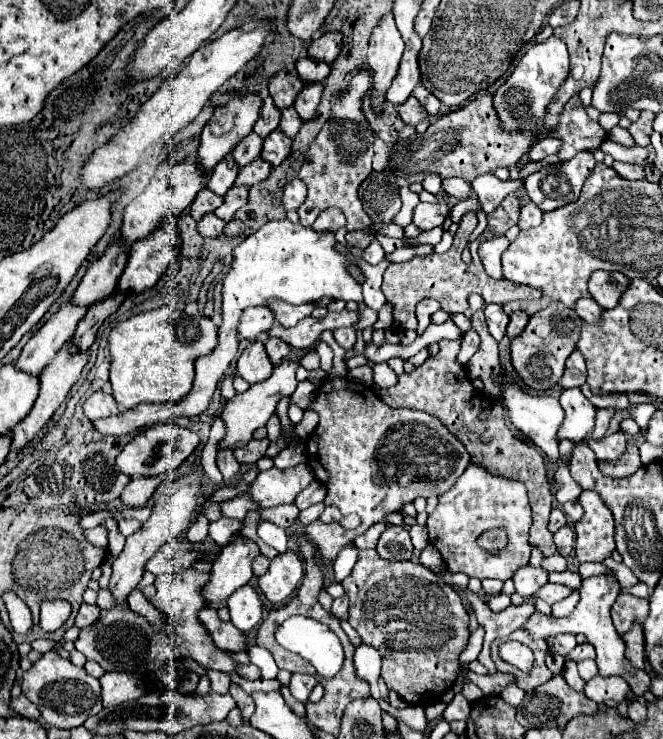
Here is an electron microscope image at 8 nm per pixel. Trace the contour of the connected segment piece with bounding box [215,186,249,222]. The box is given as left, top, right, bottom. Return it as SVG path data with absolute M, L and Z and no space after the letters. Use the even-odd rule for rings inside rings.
M233 186L233 188L225 194L225 200L223 200L223 204L215 210L215 214L217 214L221 220L225 220L225 222L233 220L233 214L235 214L241 206L247 204L247 192L249 192L247 186Z

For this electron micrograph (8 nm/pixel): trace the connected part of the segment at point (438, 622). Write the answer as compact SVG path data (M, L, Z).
M361 550L351 574L341 582L349 596L349 624L357 630L365 644L379 650L383 668L381 674L389 690L395 690L407 704L427 706L441 700L441 696L453 686L459 670L459 654L469 640L469 614L461 604L459 594L417 562L391 562L379 558L375 550Z

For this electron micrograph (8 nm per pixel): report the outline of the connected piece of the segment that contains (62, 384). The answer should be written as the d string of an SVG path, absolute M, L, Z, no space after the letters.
M73 338L67 340L67 342L59 348L59 352L57 352L57 356L53 358L53 362L49 362L49 364L43 368L41 376L39 376L39 380L41 380L41 390L39 390L39 396L37 396L37 400L35 400L31 412L29 412L29 414L15 426L15 430L13 430L11 454L17 454L17 452L19 452L27 442L31 442L31 440L39 434L39 430L51 420L53 412L59 408L59 404L61 404L61 402L65 400L65 396L69 394L71 386L77 382L77 378L79 378L81 370L85 368L87 360L89 360L89 352L79 352L77 346L73 344Z

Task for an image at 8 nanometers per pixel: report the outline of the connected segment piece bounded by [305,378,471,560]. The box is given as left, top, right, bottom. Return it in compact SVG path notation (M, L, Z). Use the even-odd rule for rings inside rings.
M329 378L317 390L311 408L319 414L319 424L309 436L305 448L315 478L327 486L325 504L335 504L343 516L357 514L361 518L361 524L353 530L345 530L337 522L313 522L305 528L305 536L327 560L335 560L337 552L353 544L355 536L363 534L375 522L385 522L387 514L399 510L403 504L415 500L417 496L427 498L441 496L443 492L447 492L471 462L467 448L447 430L447 426L439 418L415 410L393 410L383 404L383 400L379 400L373 390L347 378Z

